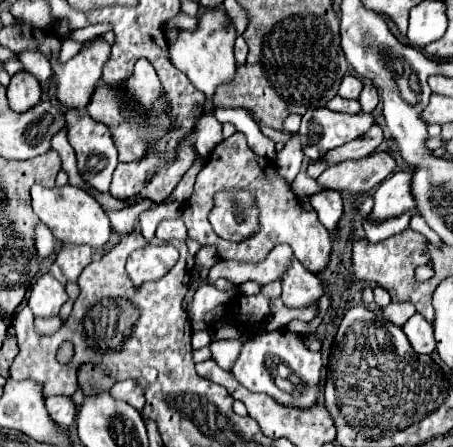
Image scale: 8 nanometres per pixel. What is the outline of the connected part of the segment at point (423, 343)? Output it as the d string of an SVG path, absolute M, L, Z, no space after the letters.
M414 314L404 326L402 326L404 334L408 336L412 348L418 352L418 354L432 354L434 348L436 348L436 342L434 342L434 330L432 330L432 324L422 318L422 314Z

